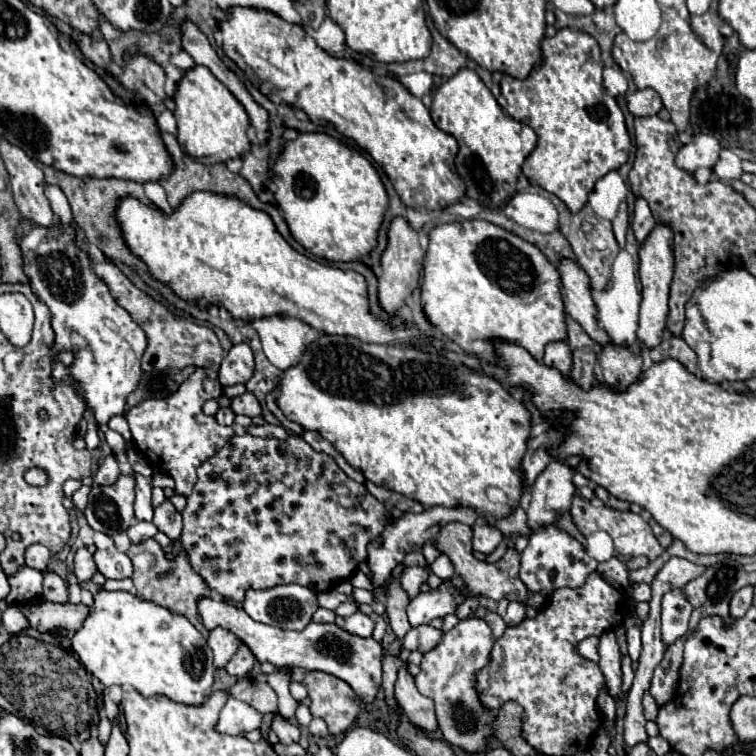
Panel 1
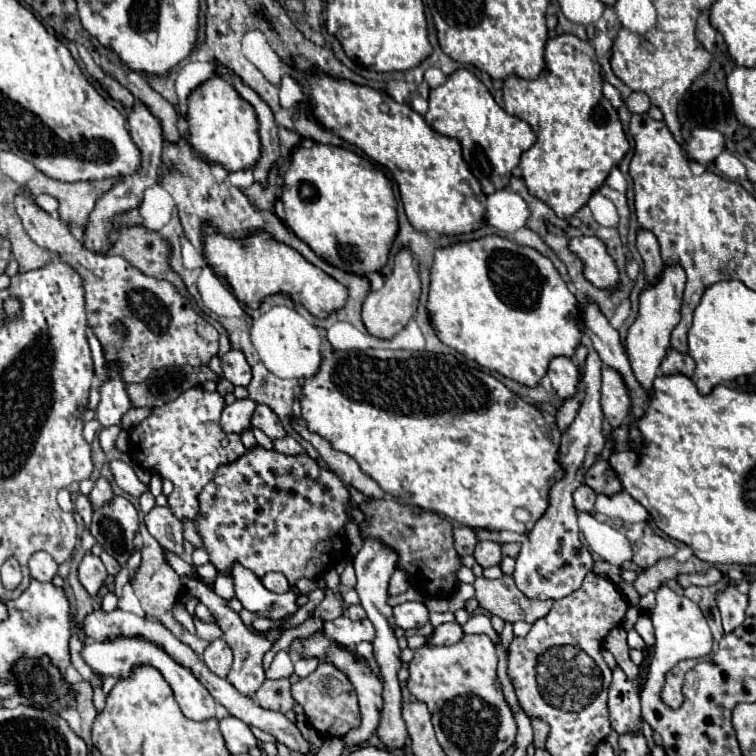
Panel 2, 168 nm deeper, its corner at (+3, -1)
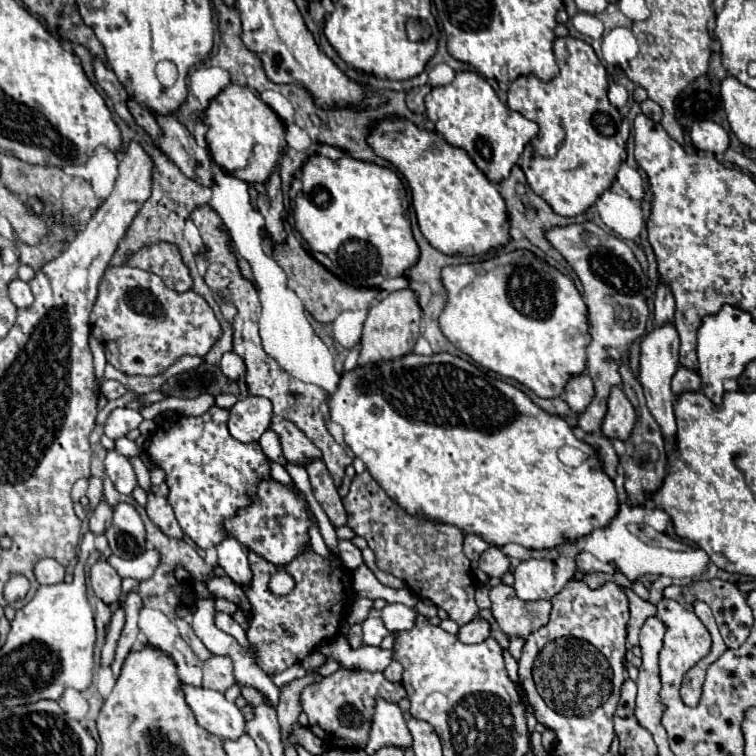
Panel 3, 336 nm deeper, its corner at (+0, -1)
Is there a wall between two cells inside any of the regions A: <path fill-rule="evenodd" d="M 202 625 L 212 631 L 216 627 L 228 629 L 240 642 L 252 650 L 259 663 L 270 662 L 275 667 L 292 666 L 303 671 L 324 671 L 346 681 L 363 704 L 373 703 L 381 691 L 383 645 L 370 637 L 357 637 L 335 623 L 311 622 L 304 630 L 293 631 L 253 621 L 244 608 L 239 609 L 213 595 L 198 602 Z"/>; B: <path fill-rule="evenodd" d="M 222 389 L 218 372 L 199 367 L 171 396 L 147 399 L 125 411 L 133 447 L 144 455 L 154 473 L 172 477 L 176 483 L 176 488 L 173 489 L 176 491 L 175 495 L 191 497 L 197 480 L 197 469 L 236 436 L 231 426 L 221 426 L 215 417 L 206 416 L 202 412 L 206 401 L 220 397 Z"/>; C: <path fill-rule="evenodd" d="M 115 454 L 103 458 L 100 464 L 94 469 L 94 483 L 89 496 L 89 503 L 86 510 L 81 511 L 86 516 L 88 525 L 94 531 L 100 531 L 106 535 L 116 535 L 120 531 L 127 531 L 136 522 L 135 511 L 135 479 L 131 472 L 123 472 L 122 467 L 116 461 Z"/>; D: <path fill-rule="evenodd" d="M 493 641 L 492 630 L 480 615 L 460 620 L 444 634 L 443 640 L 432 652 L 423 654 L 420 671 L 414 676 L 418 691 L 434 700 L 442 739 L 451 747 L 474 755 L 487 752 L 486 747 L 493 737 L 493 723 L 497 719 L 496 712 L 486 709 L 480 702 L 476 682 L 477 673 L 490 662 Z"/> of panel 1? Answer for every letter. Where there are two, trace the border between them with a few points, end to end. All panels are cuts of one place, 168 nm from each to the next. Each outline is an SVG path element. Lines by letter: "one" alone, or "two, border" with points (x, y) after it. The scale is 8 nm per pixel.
A: one
B: one
C: two, border (123, 472), (111, 484), (102, 485), (94, 482)
D: one

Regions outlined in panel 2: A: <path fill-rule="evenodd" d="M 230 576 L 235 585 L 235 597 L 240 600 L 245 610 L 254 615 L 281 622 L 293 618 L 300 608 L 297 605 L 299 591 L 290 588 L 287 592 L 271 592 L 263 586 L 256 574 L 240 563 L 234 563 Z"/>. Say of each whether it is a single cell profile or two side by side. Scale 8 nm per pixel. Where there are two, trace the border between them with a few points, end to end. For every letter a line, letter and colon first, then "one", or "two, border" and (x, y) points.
A: one

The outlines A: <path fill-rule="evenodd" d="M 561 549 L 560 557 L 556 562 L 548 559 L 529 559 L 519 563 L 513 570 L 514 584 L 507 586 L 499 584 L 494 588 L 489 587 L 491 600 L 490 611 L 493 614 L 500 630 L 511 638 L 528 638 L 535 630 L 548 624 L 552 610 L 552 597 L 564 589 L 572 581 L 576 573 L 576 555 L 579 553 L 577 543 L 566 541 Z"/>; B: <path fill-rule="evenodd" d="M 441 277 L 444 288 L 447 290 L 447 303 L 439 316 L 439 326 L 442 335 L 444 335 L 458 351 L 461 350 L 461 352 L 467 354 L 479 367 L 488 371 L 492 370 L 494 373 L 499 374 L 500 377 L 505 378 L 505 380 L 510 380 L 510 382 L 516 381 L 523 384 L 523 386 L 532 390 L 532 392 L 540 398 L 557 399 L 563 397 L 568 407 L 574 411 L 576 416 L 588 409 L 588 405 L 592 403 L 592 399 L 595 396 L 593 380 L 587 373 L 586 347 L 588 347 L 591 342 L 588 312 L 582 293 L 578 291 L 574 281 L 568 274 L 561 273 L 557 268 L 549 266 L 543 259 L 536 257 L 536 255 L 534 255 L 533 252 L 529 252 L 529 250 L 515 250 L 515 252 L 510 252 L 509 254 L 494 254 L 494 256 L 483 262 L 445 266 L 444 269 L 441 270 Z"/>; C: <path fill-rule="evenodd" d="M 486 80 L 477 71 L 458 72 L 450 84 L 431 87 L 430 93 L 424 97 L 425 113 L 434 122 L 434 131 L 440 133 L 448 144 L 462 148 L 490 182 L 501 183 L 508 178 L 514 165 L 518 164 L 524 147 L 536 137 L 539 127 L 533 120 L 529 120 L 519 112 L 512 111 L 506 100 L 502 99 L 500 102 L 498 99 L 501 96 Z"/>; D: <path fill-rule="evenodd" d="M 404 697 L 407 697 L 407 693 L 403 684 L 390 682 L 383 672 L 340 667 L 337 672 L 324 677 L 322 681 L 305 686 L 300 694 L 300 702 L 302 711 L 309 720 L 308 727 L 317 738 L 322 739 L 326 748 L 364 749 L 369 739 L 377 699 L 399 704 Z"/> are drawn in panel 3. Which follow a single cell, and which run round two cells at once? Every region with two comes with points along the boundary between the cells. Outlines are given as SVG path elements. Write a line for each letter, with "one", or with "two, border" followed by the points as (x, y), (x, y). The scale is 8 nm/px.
A: two, border (513, 586), (515, 593), (521, 599), (547, 599), (549, 601)
B: two, border (586, 371), (579, 375), (574, 375), (567, 382), (562, 393), (563, 396)
C: one
D: one

